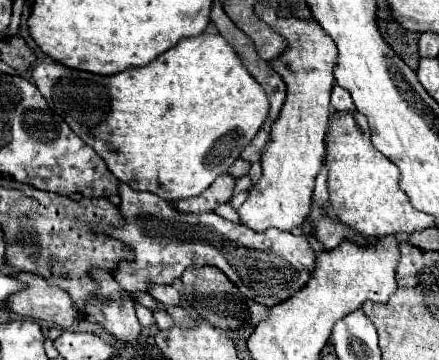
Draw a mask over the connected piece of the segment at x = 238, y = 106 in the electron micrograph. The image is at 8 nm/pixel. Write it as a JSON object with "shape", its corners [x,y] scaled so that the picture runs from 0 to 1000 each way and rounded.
{"shape":[[[456,94],[410,111],[392,139],[337,183],[296,189],[255,211],[228,211],[155,189],[128,167],[87,172],[73,222],[109,294],[241,450],[251,478],[310,528],[333,528],[405,561],[465,533],[497,489],[515,483],[547,422],[574,394],[610,328],[615,283],[597,239],[574,217],[547,156],[501,94]]]}

